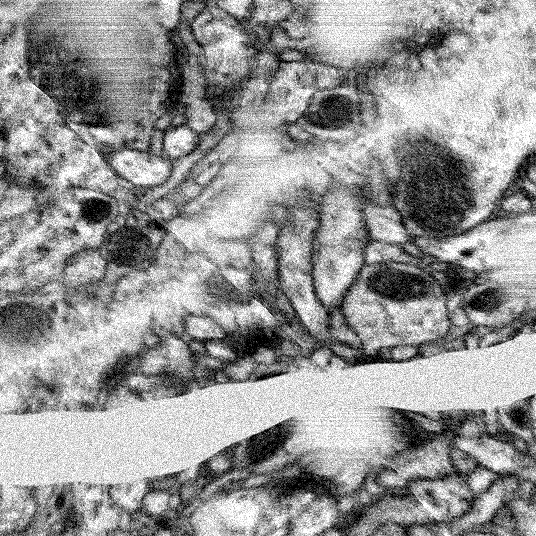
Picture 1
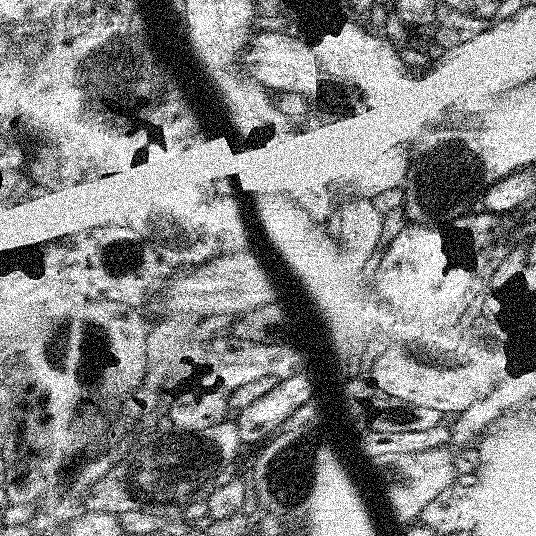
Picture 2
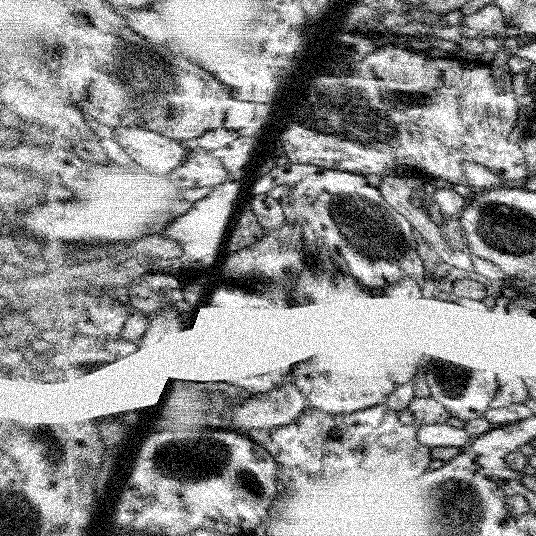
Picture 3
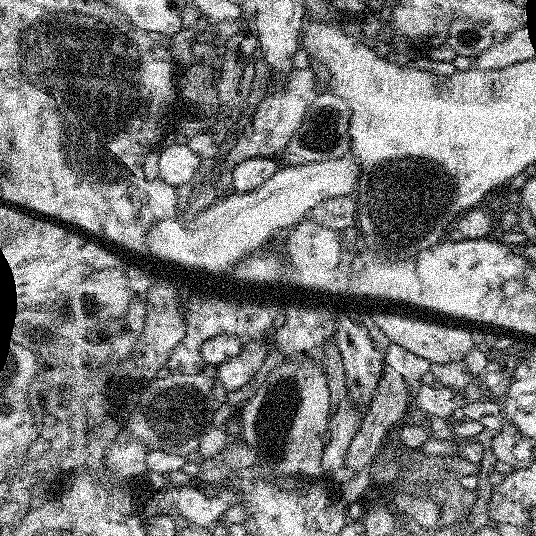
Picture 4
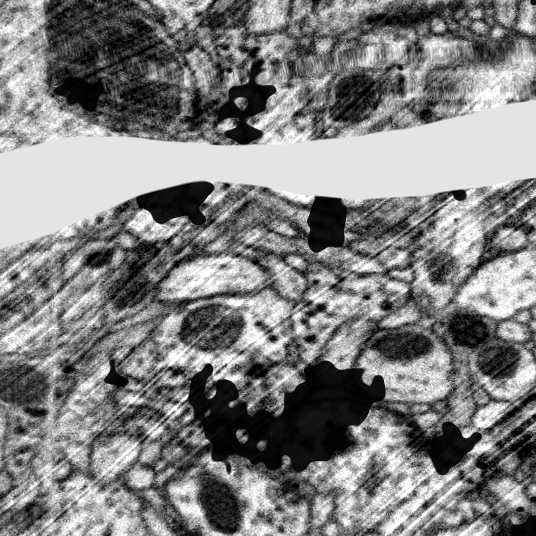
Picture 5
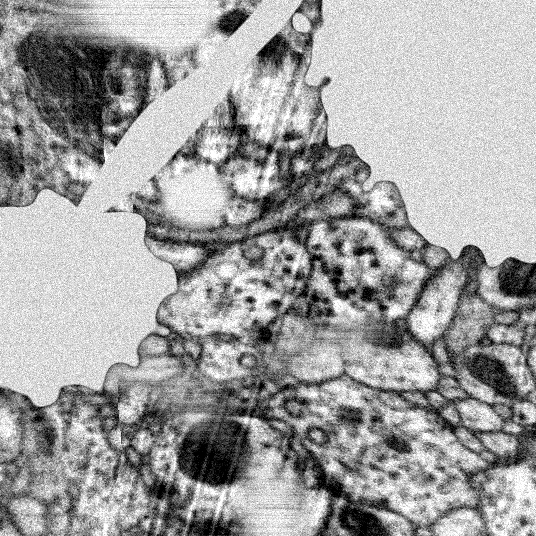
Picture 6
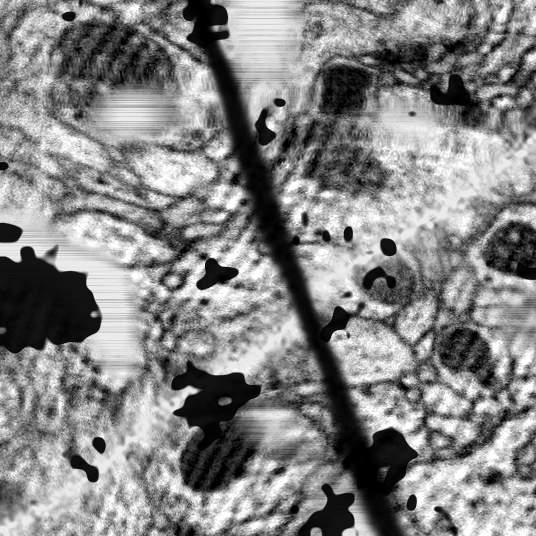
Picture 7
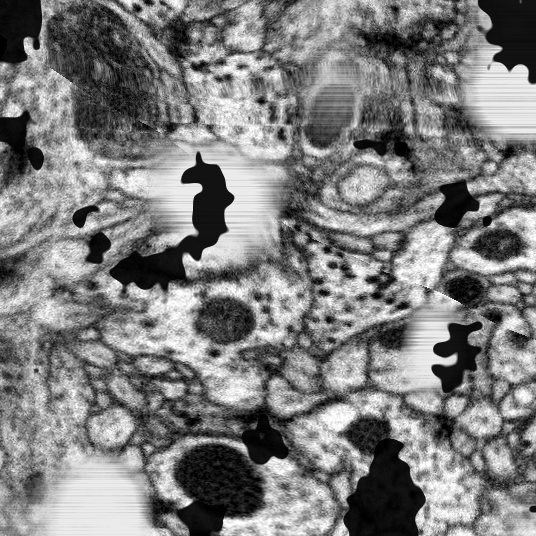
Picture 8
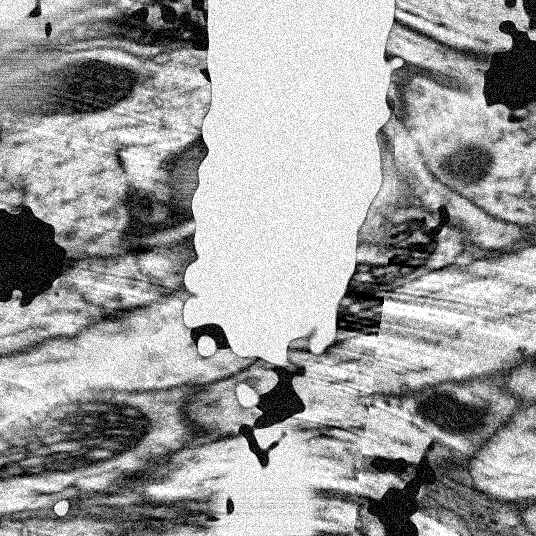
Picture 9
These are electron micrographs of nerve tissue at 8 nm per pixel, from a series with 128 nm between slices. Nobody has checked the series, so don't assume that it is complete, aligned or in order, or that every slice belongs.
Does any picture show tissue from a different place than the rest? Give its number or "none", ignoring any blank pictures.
9

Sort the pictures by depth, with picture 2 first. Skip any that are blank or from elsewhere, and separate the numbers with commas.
2, 4, 1, 5, 8, 6, 7, 3

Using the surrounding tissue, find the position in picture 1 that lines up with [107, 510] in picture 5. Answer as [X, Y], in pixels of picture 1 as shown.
[130, 529]

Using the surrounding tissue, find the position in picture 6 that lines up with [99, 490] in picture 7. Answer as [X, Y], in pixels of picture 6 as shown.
[84, 520]

